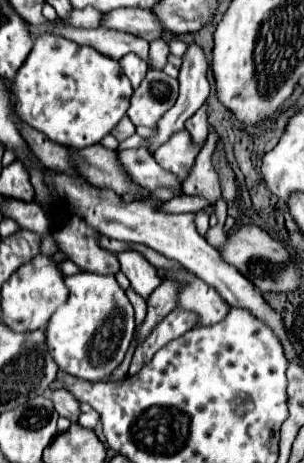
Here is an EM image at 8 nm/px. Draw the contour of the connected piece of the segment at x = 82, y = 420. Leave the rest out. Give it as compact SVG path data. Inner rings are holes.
M81 403L81 415L79 415L79 425L85 429L95 429L95 425L99 423L99 413L89 405L89 403Z

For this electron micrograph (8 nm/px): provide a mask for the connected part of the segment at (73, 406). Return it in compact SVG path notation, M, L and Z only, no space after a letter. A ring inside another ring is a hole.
M53 391L51 401L61 417L67 417L71 423L77 423L79 415L79 401L69 391Z

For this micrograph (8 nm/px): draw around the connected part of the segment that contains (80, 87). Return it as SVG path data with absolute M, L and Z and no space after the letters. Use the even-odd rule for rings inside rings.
M49 33L35 39L35 45L25 65L13 79L13 91L17 97L17 115L31 127L45 133L51 141L71 149L83 149L95 145L105 135L109 135L111 129L121 121L121 117L129 109L129 99L133 95L131 81L125 77L119 61L97 53L93 47L77 45L69 39L61 39Z

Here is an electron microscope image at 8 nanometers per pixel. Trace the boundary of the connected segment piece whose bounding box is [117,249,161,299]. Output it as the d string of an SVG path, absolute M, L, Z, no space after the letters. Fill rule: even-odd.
M127 249L117 253L117 261L121 265L121 271L131 281L131 287L135 289L135 293L139 293L141 297L147 299L149 293L153 293L153 289L161 283L161 279L157 279L155 267L141 253Z

